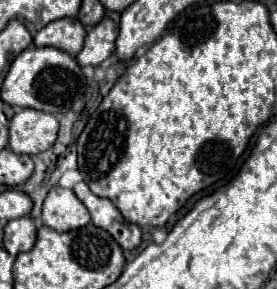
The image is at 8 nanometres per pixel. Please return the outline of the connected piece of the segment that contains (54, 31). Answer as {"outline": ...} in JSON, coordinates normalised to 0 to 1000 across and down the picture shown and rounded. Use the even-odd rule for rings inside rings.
{"outline":[[[231,62],[166,83],[130,125],[123,159],[188,159],[274,194],[303,152],[310,104],[282,62]]]}

